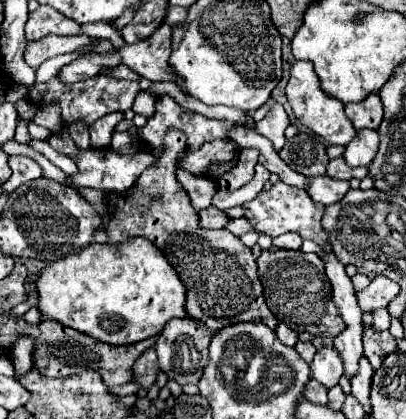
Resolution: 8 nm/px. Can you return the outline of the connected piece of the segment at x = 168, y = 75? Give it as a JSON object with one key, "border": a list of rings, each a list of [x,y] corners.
{"border":[[[161,24],[149,38],[125,44],[121,50],[123,64],[127,64],[133,72],[139,76],[151,80],[151,82],[177,82],[183,94],[189,94],[183,86],[183,80],[173,72],[169,64],[171,56],[171,26]]]}

